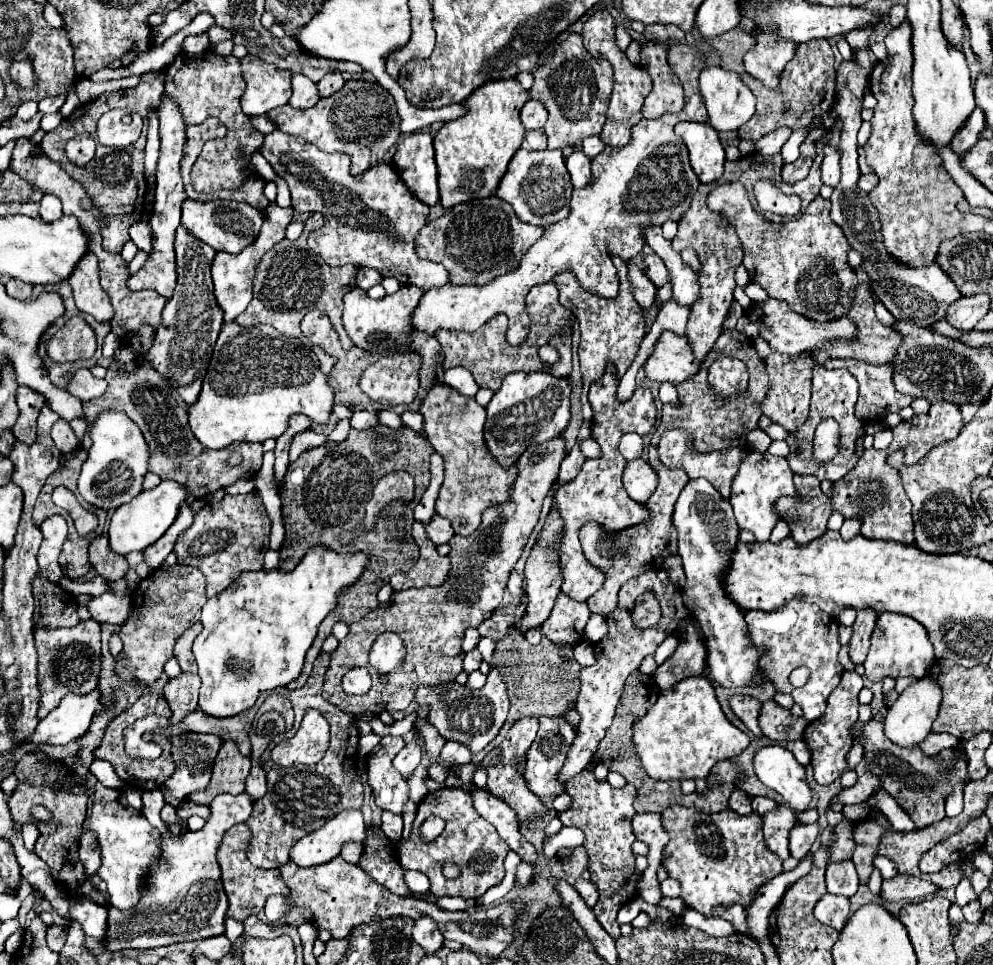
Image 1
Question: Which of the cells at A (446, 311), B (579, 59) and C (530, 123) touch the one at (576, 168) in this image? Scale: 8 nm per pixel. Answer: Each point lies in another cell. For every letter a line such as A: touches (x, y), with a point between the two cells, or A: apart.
A: touches (590, 176)
B: touches (573, 151)
C: apart

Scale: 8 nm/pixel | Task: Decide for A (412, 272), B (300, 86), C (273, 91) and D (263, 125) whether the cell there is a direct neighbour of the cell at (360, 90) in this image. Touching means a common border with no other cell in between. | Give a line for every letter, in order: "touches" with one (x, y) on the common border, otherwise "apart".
A: touches (329, 152)
B: touches (303, 108)
C: touches (277, 107)
D: touches (273, 120)

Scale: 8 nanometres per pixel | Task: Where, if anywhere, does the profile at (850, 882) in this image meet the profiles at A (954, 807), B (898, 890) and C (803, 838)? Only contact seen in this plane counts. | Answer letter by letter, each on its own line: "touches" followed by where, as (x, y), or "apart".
A: apart
B: apart
C: apart

